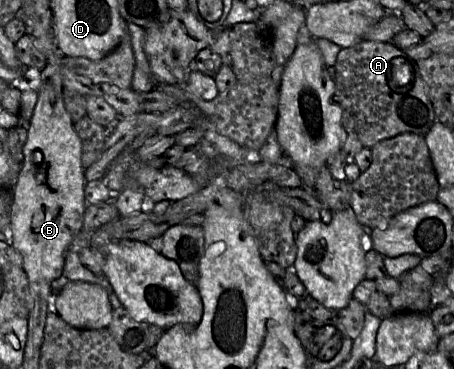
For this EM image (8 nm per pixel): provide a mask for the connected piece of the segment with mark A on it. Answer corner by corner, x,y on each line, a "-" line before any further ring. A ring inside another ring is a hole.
363,39
353,46
341,48
334,67
334,83
337,101
342,111
342,126
347,134
355,134
364,147
371,148
381,140
403,133
425,136
437,121
434,106
421,77
417,61
391,42

